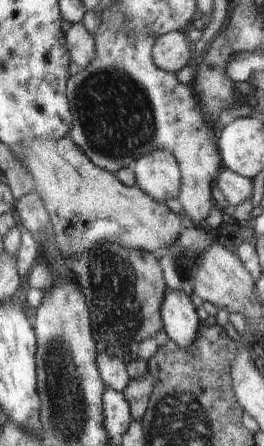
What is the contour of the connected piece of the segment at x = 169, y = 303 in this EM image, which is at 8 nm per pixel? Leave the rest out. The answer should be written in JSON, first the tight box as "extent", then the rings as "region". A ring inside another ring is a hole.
{"extent":[161,291,199,350],"region":[[[167,291],[161,304],[162,328],[179,350],[187,350],[199,331],[196,307],[183,292]]]}

